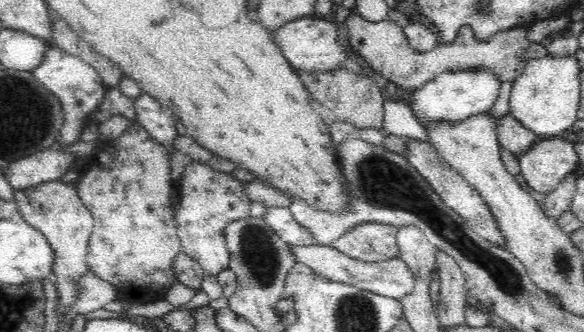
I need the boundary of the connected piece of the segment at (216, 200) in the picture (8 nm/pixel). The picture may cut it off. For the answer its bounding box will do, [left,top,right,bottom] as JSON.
[175,161,252,276]

